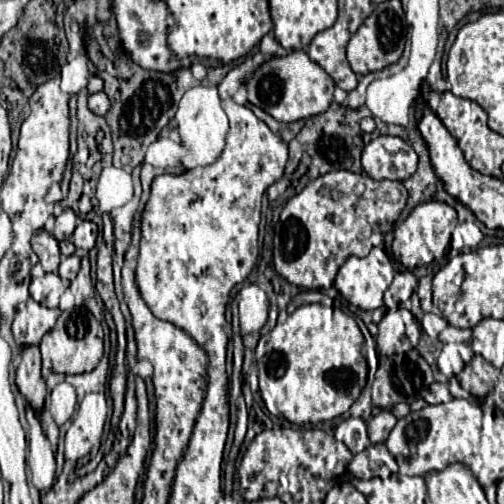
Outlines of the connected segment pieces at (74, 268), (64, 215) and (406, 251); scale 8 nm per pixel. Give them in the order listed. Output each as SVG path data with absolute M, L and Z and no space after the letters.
M72 254L72 256L66 256L66 258L62 258L62 262L60 262L58 268L58 273L59 276L64 278L64 280L74 280L79 270L80 258L78 258L76 254Z
M66 208L64 212L60 212L56 216L56 226L54 226L54 238L56 240L64 240L64 238L70 238L74 228L76 228L76 212L72 208Z
M432 200L432 202L418 204L410 212L410 216L400 226L396 226L392 254L400 264L404 264L410 270L416 266L426 266L432 260L442 258L446 254L446 248L450 246L450 234L457 224L457 212L446 202L434 202Z

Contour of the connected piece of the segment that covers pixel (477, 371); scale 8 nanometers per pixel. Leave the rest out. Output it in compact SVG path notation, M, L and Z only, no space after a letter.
M476 356L458 374L458 382L474 398L484 398L490 390L494 389L500 374L500 369L494 367L490 362L486 362L482 356Z

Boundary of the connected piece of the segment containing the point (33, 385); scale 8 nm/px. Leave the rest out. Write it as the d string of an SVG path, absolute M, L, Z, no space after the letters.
M22 346L20 348L20 366L16 370L16 386L26 398L26 402L36 408L36 412L42 410L44 398L46 398L46 384L40 376L40 350L38 346Z

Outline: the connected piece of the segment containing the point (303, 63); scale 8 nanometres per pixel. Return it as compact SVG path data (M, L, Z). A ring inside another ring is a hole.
M302 50L292 52L288 56L276 56L264 62L254 70L254 78L246 84L248 102L268 112L278 122L296 122L304 118L312 118L332 104L334 82L332 78L312 62Z

